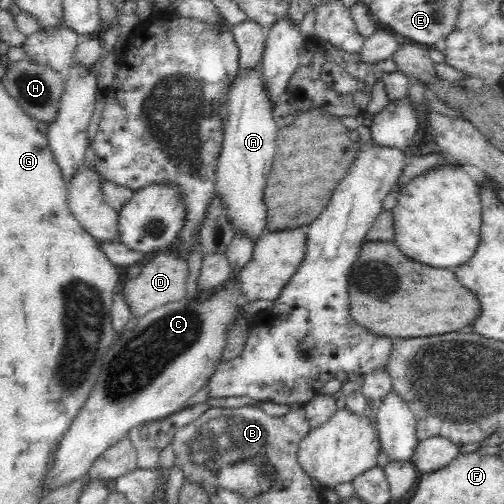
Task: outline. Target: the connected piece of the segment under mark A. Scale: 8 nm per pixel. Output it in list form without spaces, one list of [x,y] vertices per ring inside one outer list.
[[[261,64],[244,69],[242,74],[237,75],[228,94],[228,116],[223,148],[218,160],[216,196],[224,199],[235,230],[248,233],[254,242],[266,232],[266,206],[263,206],[261,198],[276,148],[274,140],[277,140],[277,125],[273,118],[274,108]]]

